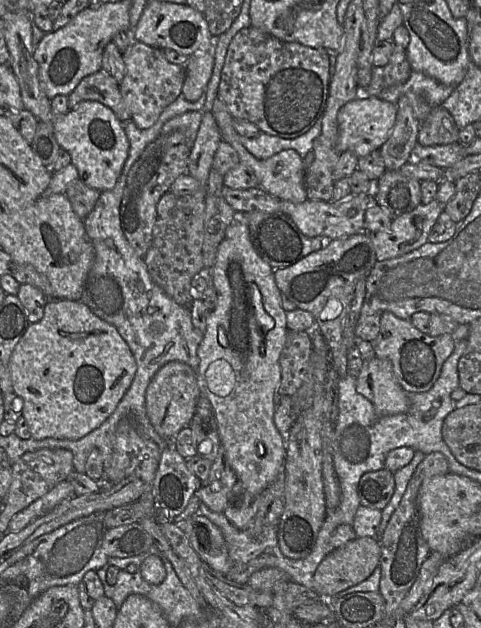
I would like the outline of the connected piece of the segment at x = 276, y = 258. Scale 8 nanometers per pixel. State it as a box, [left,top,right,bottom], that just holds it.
[238,211,326,269]

